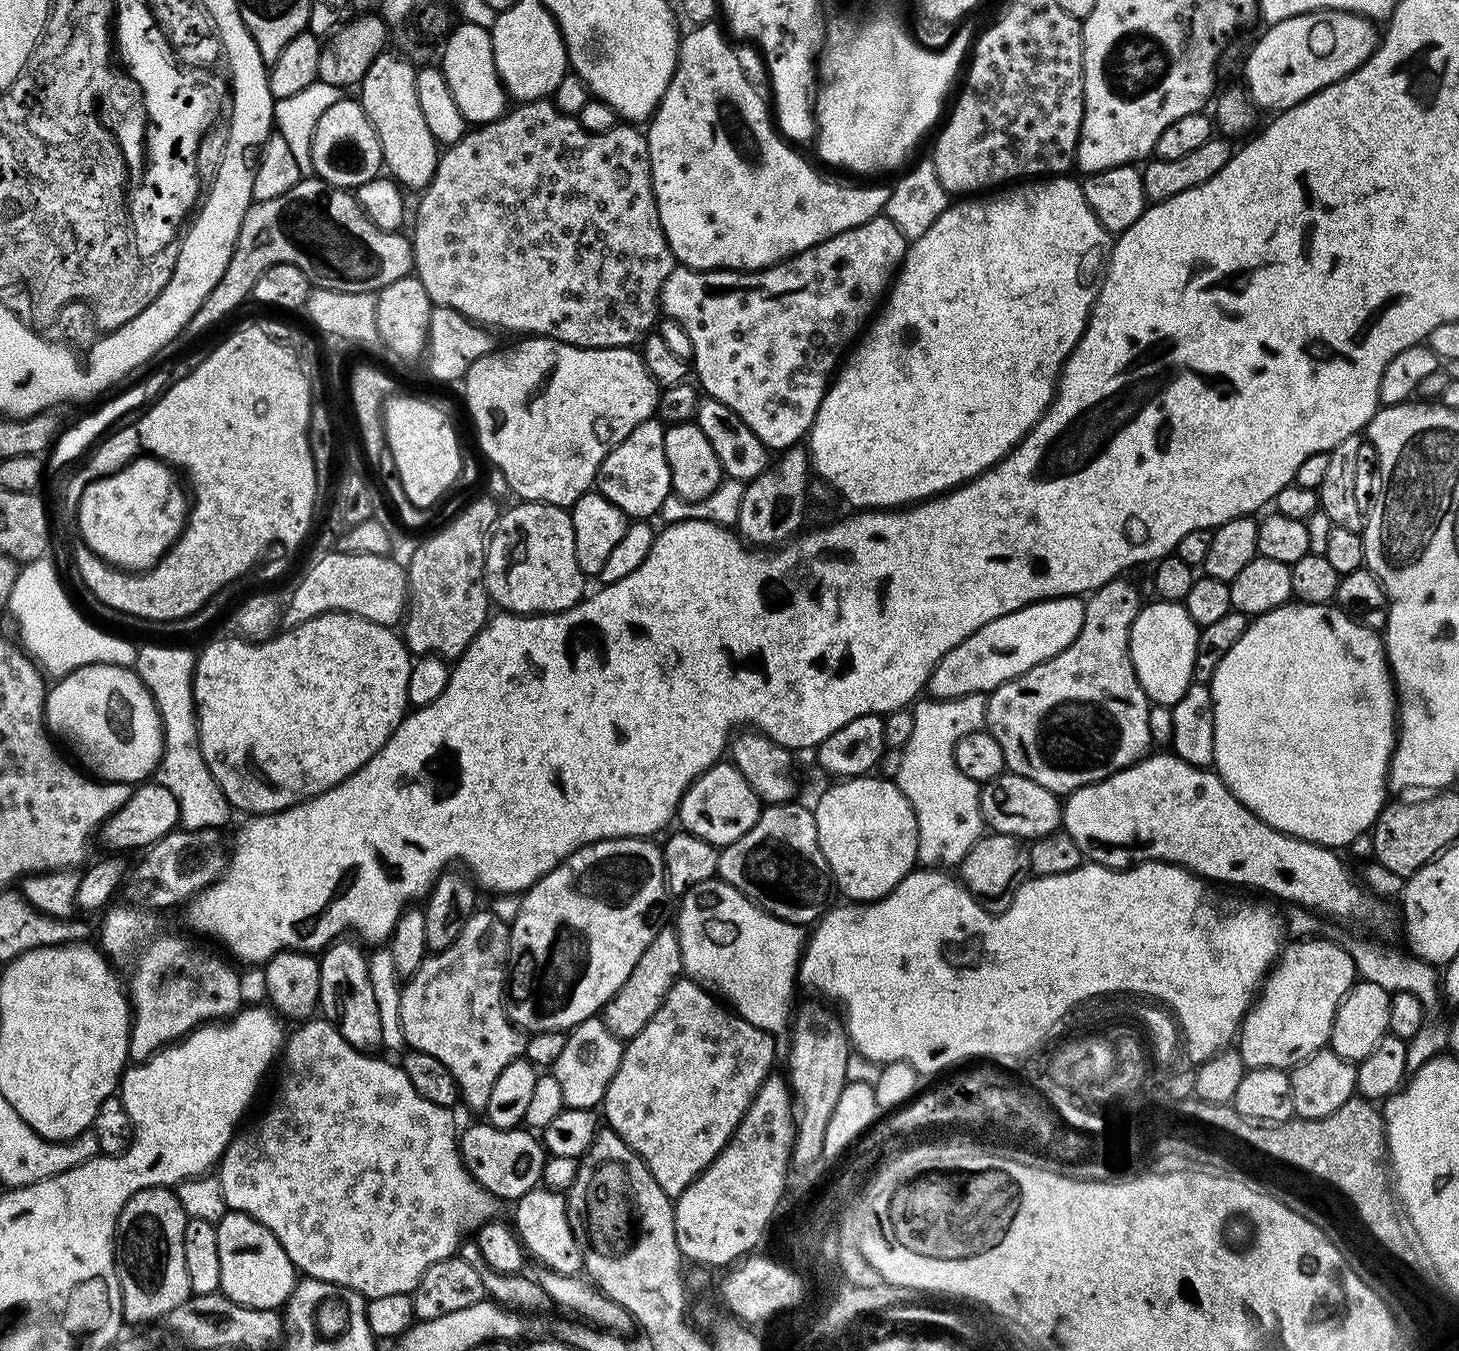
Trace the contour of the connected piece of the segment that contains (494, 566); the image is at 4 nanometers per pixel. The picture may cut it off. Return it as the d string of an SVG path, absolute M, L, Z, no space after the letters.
M516 502L516 505L505 516L503 513L497 519L496 526L489 535L488 546L484 550L484 584L488 588L489 601L495 607L497 604L497 609L506 612L517 612L520 616L539 616L546 612L561 612L567 608L573 608L578 601L585 599L584 583L586 583L584 571L578 566L578 554L574 554L574 522L569 509L539 502Z

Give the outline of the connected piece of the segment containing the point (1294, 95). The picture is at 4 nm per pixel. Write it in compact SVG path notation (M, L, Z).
M1316 11L1298 14L1286 18L1277 24L1269 24L1265 32L1256 40L1256 45L1248 52L1248 61L1244 64L1243 87L1249 100L1257 109L1269 108L1269 113L1279 114L1288 108L1300 104L1326 86L1338 82L1343 76L1350 75L1355 68L1360 68L1376 50L1378 43L1377 26L1367 16L1344 11Z

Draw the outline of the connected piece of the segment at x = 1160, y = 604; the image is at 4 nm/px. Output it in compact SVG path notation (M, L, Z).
M1157 599L1156 604L1145 603L1140 613L1134 618L1130 630L1130 658L1134 666L1134 674L1153 705L1171 706L1186 694L1186 690L1194 683L1194 650L1198 642L1198 625L1190 618L1183 603Z

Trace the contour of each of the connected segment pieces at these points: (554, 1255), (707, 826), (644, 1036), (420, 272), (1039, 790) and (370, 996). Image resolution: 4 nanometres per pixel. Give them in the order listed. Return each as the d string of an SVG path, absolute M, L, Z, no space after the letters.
M545 1186L532 1188L525 1196L515 1201L516 1226L514 1232L519 1237L523 1250L532 1256L549 1272L577 1275L583 1269L582 1254L578 1242L568 1222L568 1206L565 1197L559 1191Z
M717 762L705 770L697 780L682 794L678 809L678 824L683 831L694 834L706 842L710 842L717 850L725 848L730 842L738 842L754 822L758 822L762 811L762 801L754 794L750 782L742 778L740 771L730 762Z
M681 978L668 991L654 1018L624 1044L620 1065L602 1101L608 1119L605 1121L630 1150L640 1155L650 1174L654 1174L654 1182L670 1198L680 1196L736 1132L756 1091L773 1071L776 1044L772 1040L769 1033L725 1007L707 987L691 978Z
M548 98L525 100L512 107L494 122L465 131L459 142L447 145L439 153L434 178L419 193L416 229L410 232L414 275L420 279L422 286L426 286L426 294L430 294L435 307L453 308L458 314L488 330L501 328L504 332L520 332L516 334L525 337L548 336L579 348L626 348L639 345L649 335L648 327L657 323L661 311L660 291L674 267L672 248L662 230L656 195L652 189L647 135L641 129L639 132L636 126L615 126L606 133L592 133L580 124L575 115L560 111Z
M1007 770L998 778L988 780L982 785L980 813L985 825L993 833L1017 836L1025 842L1057 831L1062 824L1062 804L1057 793L1046 790L1046 786L1038 786L1038 782L1030 782L1030 778L1022 778Z
M341 938L337 941L333 941L319 957L321 974L318 1006L321 1011L326 1011L323 1013L328 1014L328 1011L330 1010L336 1012L338 1016L338 1018L336 1017L337 1028L346 1042L350 1043L350 1046L354 1046L354 1048L358 1049L360 1052L374 1054L383 1047L380 1013L378 1011L378 1003L376 1003L376 997L370 980L367 955L365 954L365 951L362 952L360 950L359 946L361 947L361 945L359 943L356 944L348 941L348 938Z

